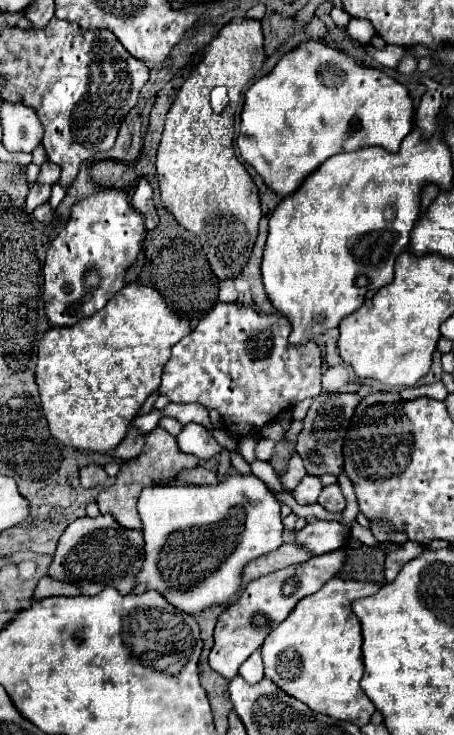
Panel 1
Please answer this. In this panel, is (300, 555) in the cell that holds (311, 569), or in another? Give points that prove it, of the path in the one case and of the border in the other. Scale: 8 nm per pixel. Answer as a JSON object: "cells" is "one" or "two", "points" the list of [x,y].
{"cells":"two","points":[[242,587],[246,587],[252,580],[267,576],[276,570],[280,570],[280,568],[290,566],[290,564],[305,562],[311,558],[311,555]]}

